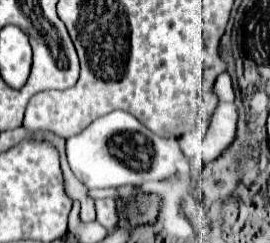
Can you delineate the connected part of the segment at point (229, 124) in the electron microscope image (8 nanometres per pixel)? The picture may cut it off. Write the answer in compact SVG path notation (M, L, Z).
M220 102L216 106L212 122L212 138L208 142L208 148L204 150L204 156L208 156L208 160L218 158L230 146L236 134L236 120L238 120L238 110L232 102Z

